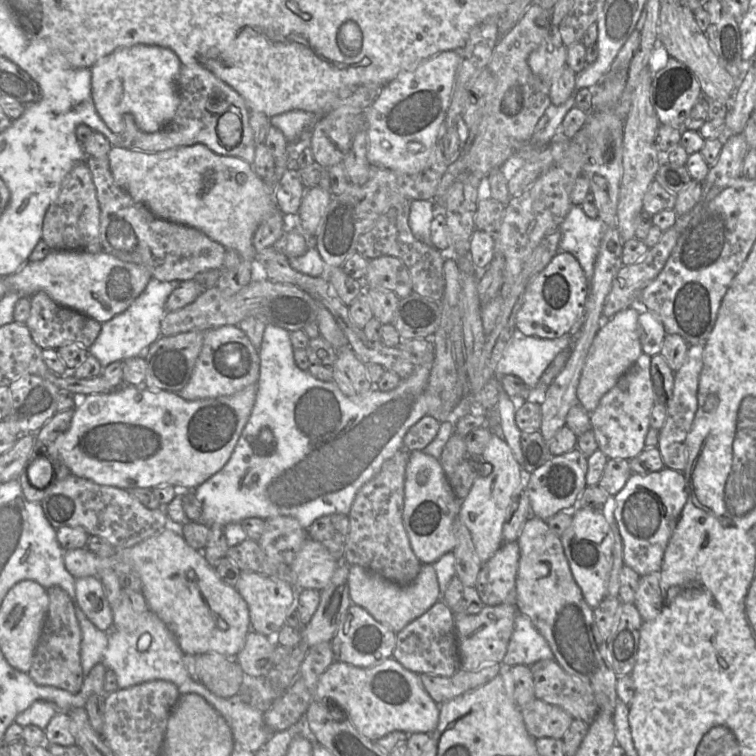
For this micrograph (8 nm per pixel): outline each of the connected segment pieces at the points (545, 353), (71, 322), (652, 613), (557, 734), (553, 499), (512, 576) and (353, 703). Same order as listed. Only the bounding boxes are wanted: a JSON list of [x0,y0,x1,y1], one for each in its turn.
[[495,329,573,389],[26,292,102,351],[633,575,662,621],[521,698,574,740],[527,449,588,521],[475,541,519,606],[314,657,439,742]]

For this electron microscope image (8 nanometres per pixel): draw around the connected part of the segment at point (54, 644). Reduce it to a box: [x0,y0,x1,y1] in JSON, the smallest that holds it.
[28,586,84,693]

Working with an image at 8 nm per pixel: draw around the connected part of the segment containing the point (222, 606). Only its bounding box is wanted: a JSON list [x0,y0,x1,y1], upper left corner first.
[63,528,251,656]

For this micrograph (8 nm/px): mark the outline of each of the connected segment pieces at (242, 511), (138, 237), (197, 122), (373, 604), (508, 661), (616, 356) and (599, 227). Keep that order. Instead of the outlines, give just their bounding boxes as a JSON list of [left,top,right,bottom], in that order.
[[194,324,432,529],[85,156,226,282],[120,65,255,165],[348,564,440,633],[502,613,554,668],[576,303,646,413],[558,205,604,294]]

